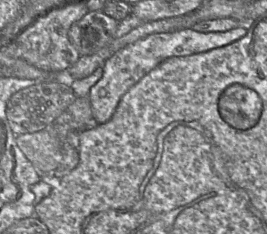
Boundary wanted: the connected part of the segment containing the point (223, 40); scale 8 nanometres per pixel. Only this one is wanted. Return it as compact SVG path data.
M243 26L228 31L216 32L198 32L192 28L187 28L150 34L125 46L105 61L102 66L103 75L101 79L90 89L88 98L94 120L99 124L108 122L117 109L121 97L164 60L170 57L187 56L222 47L239 40L246 33L247 30Z

